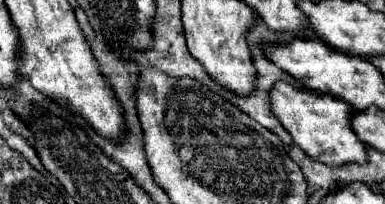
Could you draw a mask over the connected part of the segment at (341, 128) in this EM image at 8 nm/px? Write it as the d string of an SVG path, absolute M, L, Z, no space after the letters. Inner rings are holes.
M276 82L272 92L272 112L280 124L290 132L294 142L314 160L326 166L344 166L344 164L366 164L368 152L366 144L358 140L352 128L352 110L350 104L328 94L316 94L314 90L292 86L288 82Z

